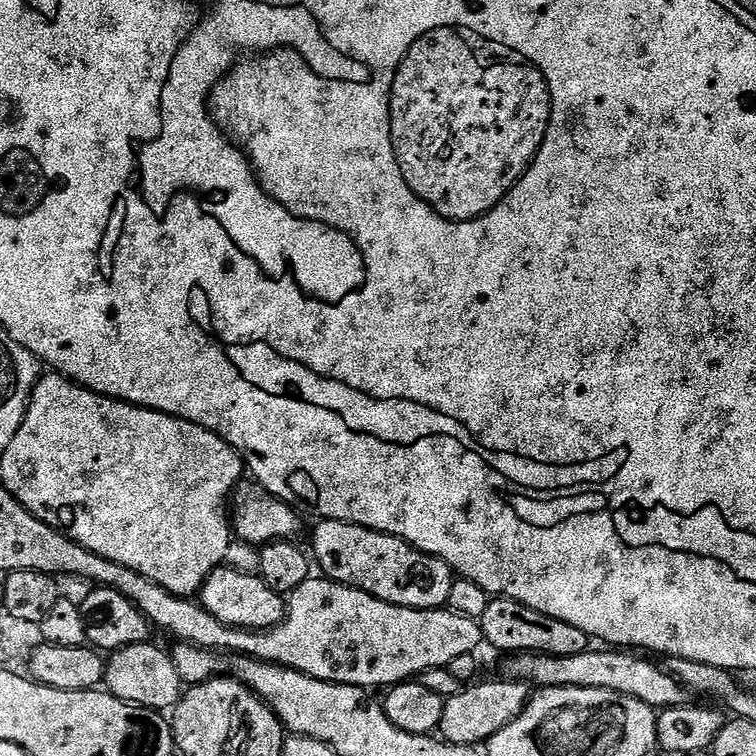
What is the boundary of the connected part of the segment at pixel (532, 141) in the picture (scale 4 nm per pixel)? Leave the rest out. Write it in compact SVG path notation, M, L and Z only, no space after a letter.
M432 24L432 28L424 28L408 48L404 48L398 66L392 68L392 80L388 84L388 149L392 151L392 160L396 160L396 172L400 172L400 181L404 188L420 200L420 204L428 204L434 214L446 218L446 223L480 224L480 220L488 220L520 184L524 184L524 176L536 168L536 160L540 160L540 152L544 152L544 144L548 144L548 135L552 132L552 120L556 120L556 96L552 92L552 80L548 72L532 60L532 56L524 56L520 48L512 48L512 44L503 44L500 40L492 40L492 36L484 36L484 32L476 32L476 28L468 28L468 24Z

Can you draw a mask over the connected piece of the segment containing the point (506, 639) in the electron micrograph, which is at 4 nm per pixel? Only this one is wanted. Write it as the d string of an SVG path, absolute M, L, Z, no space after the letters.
M489 599L486 614L482 614L478 623L484 631L483 643L503 654L531 652L542 656L573 656L590 648L590 637L578 630L578 626L558 622L558 618L550 618L550 614L538 614L538 610L530 610L530 606L522 606L517 600Z

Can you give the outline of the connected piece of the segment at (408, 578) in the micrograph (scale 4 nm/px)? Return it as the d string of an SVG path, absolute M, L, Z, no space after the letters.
M325 519L319 523L312 532L310 552L315 567L319 571L321 568L327 579L403 608L443 609L447 605L454 573L437 556L419 552L413 544L407 544L397 536L375 532L357 524Z

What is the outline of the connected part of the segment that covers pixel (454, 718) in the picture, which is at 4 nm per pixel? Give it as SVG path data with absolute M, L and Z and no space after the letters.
M488 680L485 684L472 682L461 687L458 694L447 697L442 710L442 722L438 729L439 735L447 740L449 744L471 744L473 746L483 745L491 736L498 734L528 704L530 699L529 685L519 680Z

